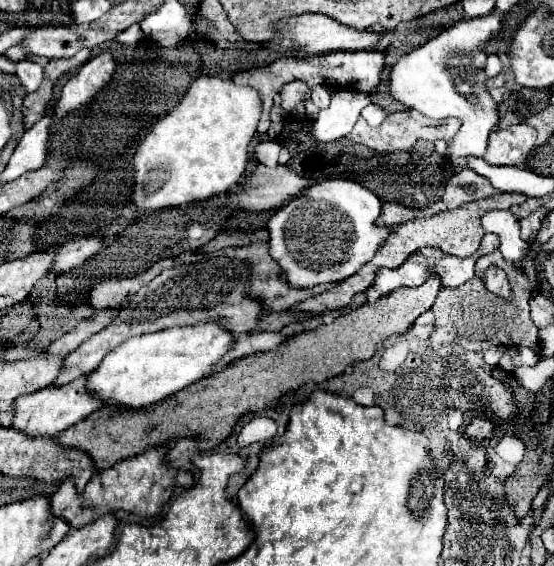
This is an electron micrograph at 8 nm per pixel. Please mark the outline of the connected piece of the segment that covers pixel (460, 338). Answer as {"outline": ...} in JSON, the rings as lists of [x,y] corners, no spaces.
{"outline":[[[493,251],[477,260],[475,270],[477,272],[485,272],[487,266],[499,265],[507,271],[509,275],[509,283],[513,287],[515,293],[515,301],[507,303],[505,299],[493,295],[491,291],[487,291],[487,287],[483,285],[481,279],[471,279],[465,281],[459,287],[443,287],[437,297],[435,303],[431,305],[431,313],[435,315],[433,319],[433,333],[431,333],[431,341],[441,345],[443,343],[459,343],[463,347],[467,347],[471,353],[483,357],[483,353],[493,347],[493,345],[503,345],[503,347],[513,347],[513,345],[525,345],[525,347],[535,347],[537,343],[537,327],[533,325],[533,321],[529,319],[529,299],[533,295],[531,291],[531,279],[525,273],[525,265],[527,265],[529,255],[525,255],[519,261],[507,261],[503,259],[501,251]]]}

